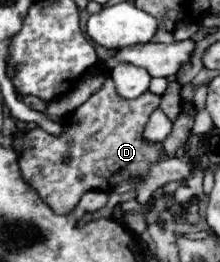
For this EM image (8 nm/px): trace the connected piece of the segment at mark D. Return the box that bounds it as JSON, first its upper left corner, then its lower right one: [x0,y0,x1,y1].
[19,77,199,215]

